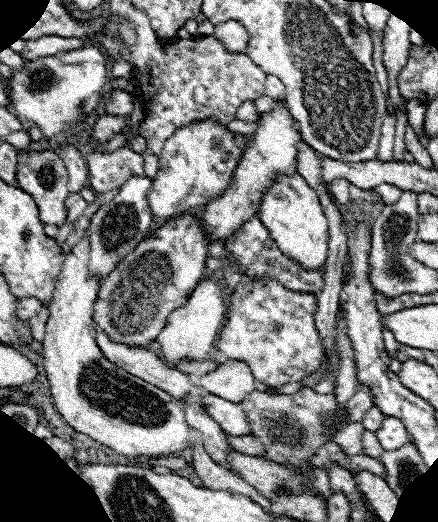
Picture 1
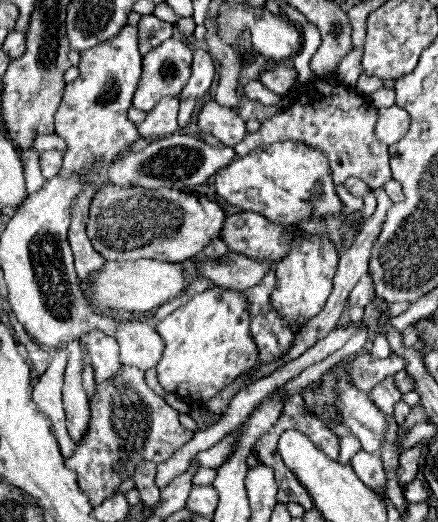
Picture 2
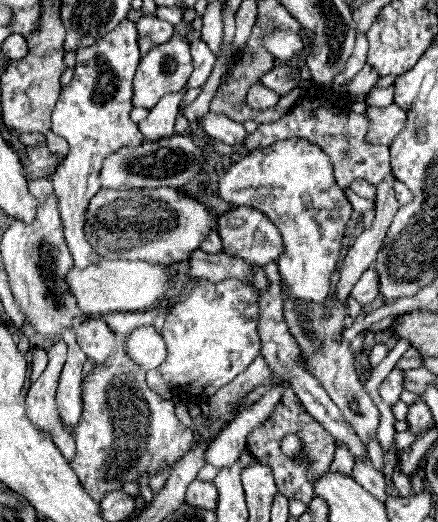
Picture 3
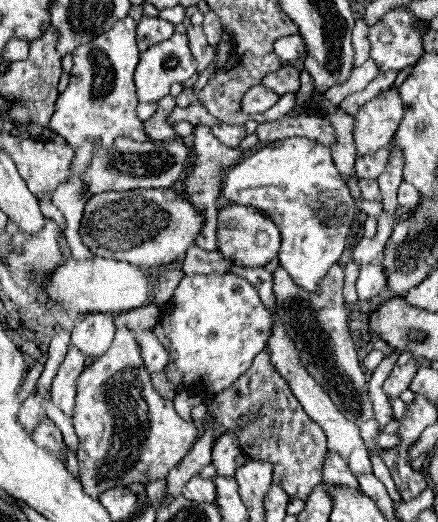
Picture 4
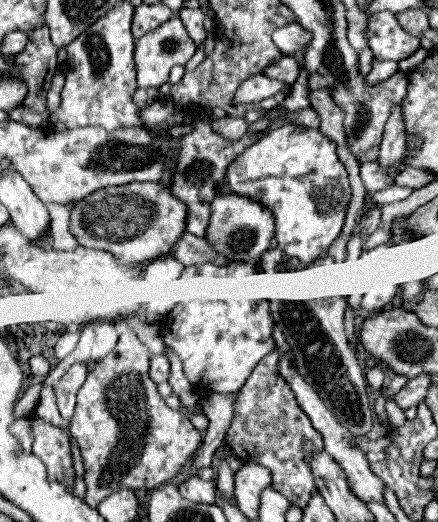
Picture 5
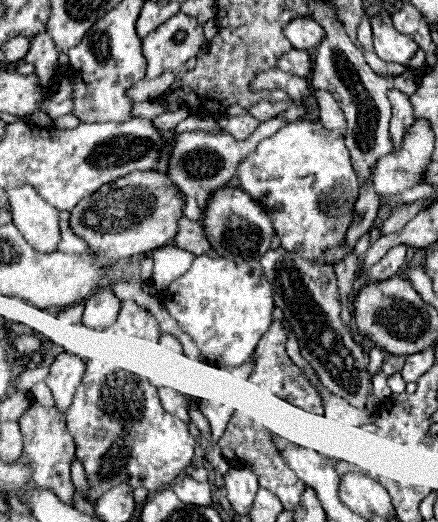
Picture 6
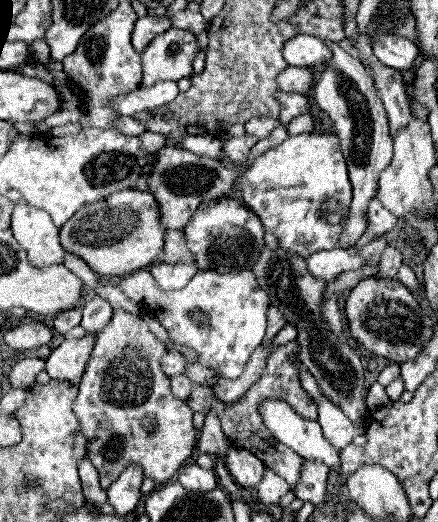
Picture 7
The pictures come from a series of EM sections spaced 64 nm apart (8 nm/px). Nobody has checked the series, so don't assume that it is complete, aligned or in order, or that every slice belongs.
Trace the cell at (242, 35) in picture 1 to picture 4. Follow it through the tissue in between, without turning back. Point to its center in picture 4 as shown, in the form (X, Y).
(375, 124)

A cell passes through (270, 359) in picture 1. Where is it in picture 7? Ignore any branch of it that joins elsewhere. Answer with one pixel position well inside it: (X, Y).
(222, 316)

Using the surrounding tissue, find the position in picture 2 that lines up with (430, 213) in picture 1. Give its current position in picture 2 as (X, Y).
(393, 389)

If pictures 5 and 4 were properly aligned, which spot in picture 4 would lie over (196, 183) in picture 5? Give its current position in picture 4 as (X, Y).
(197, 190)

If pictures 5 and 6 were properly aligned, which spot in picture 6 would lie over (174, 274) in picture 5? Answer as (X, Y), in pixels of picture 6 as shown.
(182, 265)

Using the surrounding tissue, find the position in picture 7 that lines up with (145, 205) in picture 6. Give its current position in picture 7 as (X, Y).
(139, 223)

